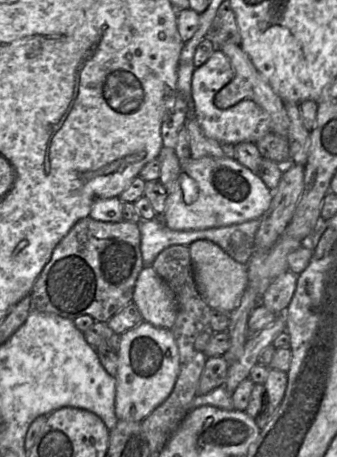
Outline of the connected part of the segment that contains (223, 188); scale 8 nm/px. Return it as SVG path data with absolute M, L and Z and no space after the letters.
M203 157L180 164L181 171L170 189L162 221L171 230L188 231L240 224L260 219L269 209L273 192L260 177L236 159Z

